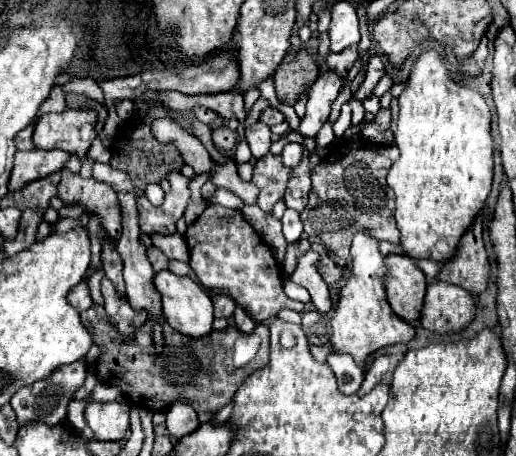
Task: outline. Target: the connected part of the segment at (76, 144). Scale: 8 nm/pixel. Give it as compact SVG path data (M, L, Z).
M68 108L64 112L42 114L34 126L32 142L44 150L66 150L80 158L88 152L96 138L96 110Z

